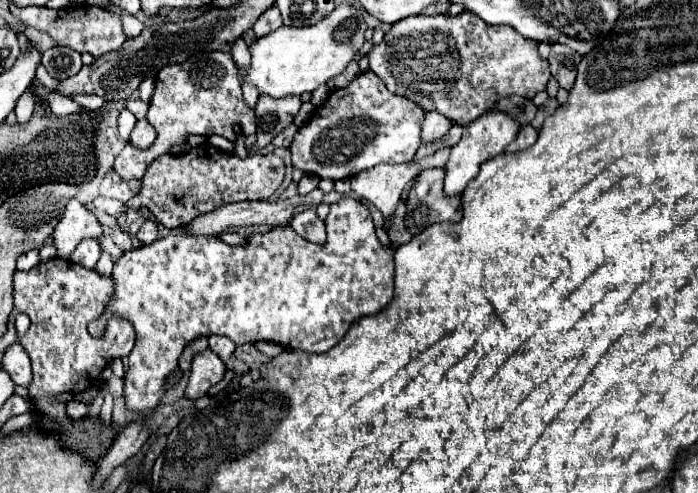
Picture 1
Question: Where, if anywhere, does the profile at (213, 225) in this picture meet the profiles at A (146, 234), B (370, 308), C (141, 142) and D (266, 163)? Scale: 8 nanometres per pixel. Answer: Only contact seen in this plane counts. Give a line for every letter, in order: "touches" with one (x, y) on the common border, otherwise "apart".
A: apart
B: touches (200, 235)
C: apart
D: touches (221, 206)

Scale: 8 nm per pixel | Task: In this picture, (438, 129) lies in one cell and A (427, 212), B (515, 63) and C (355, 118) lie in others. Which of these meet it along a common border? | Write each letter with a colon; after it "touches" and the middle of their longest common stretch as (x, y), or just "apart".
A: apart
B: touches (443, 115)
C: touches (422, 129)

